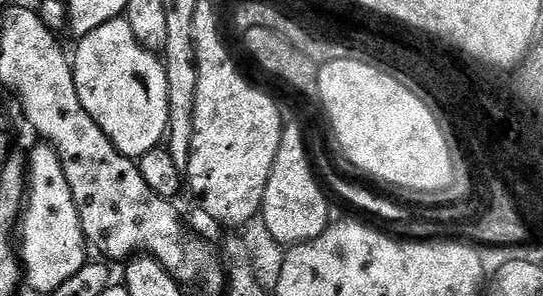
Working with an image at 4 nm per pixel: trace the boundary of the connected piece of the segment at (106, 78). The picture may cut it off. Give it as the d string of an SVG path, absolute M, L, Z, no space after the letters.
M118 17L99 25L99 29L91 29L91 33L80 36L81 44L77 52L72 52L73 80L79 93L79 101L83 101L83 109L91 113L95 125L107 133L107 137L127 158L140 160L140 155L162 146L169 129L167 113L167 73L165 64L154 52L148 51L139 41L135 41L135 33L131 33L128 18Z

